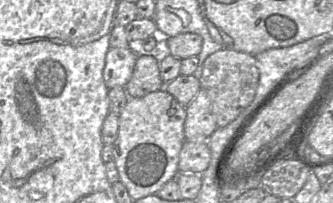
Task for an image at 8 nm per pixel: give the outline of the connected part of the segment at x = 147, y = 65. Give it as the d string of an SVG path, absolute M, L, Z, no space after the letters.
M139 54L134 66L132 77L125 86L130 98L140 98L164 89L159 72L159 62L156 58Z

